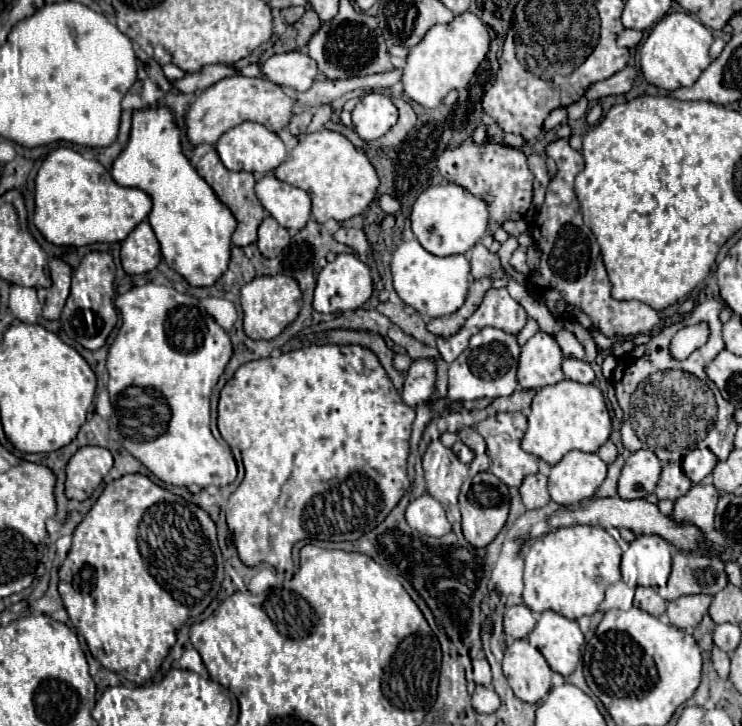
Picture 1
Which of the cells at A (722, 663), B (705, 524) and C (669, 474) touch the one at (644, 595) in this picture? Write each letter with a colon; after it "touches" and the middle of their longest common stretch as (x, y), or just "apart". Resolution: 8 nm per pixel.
A: apart
B: apart
C: apart

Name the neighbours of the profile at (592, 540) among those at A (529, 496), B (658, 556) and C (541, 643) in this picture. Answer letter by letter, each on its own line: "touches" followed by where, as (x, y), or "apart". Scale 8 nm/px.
A: apart
B: touches (619, 566)
C: touches (559, 614)

